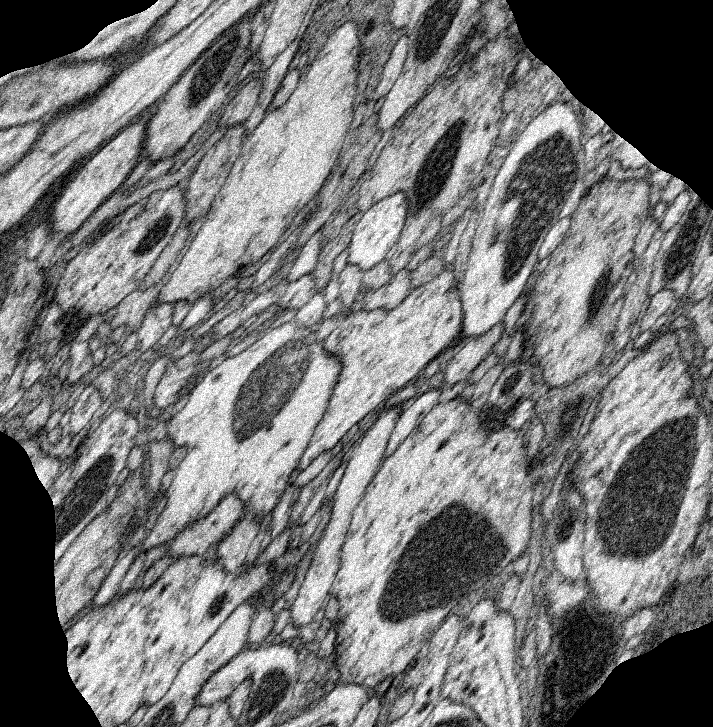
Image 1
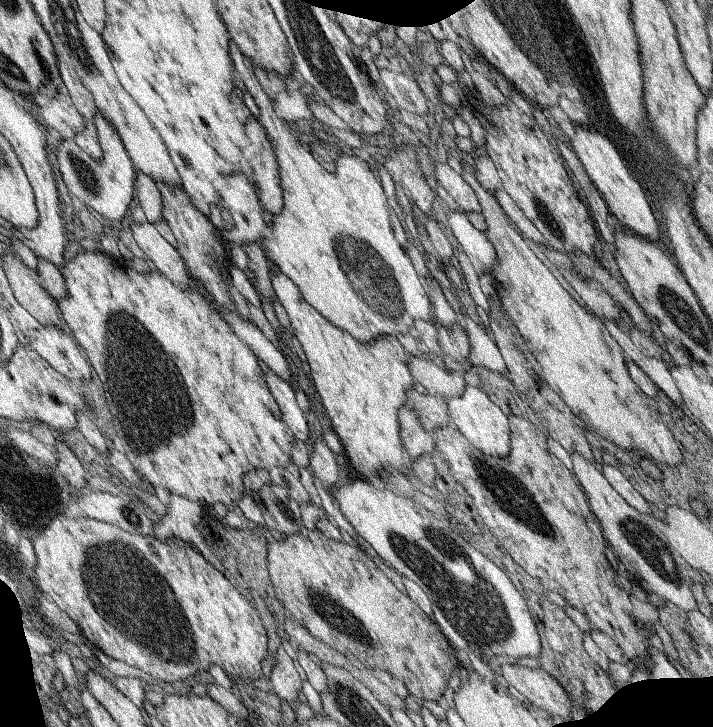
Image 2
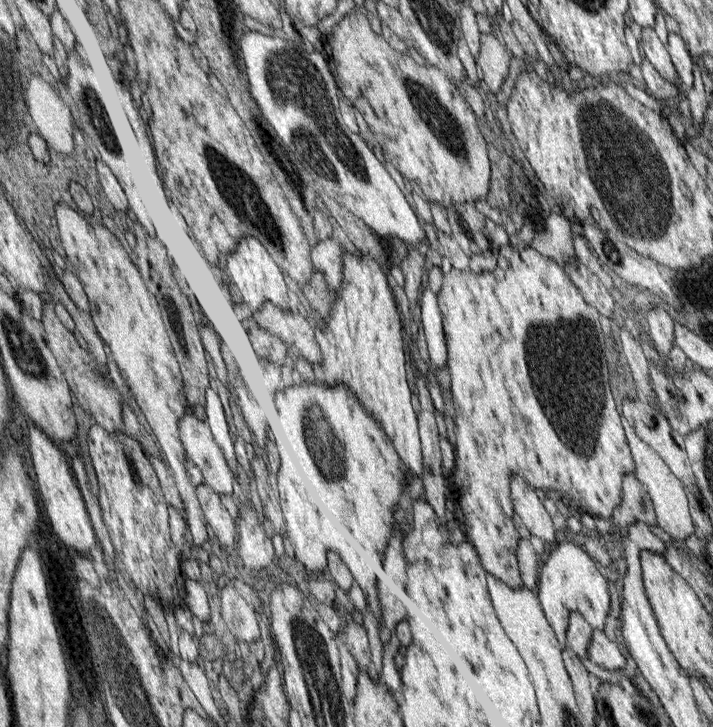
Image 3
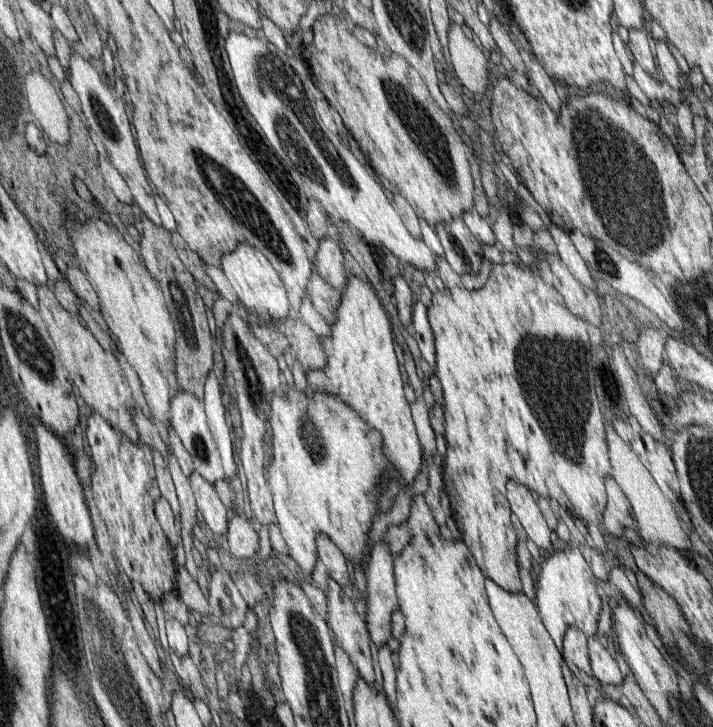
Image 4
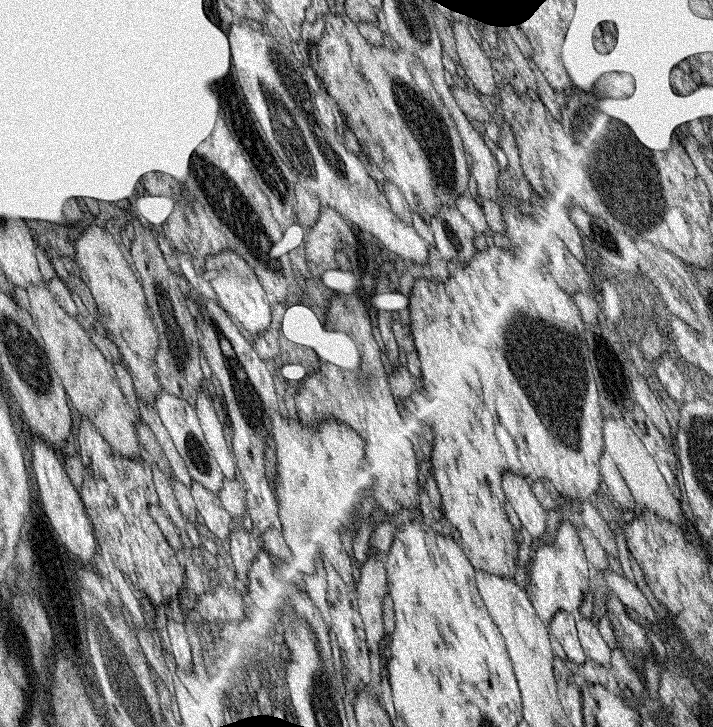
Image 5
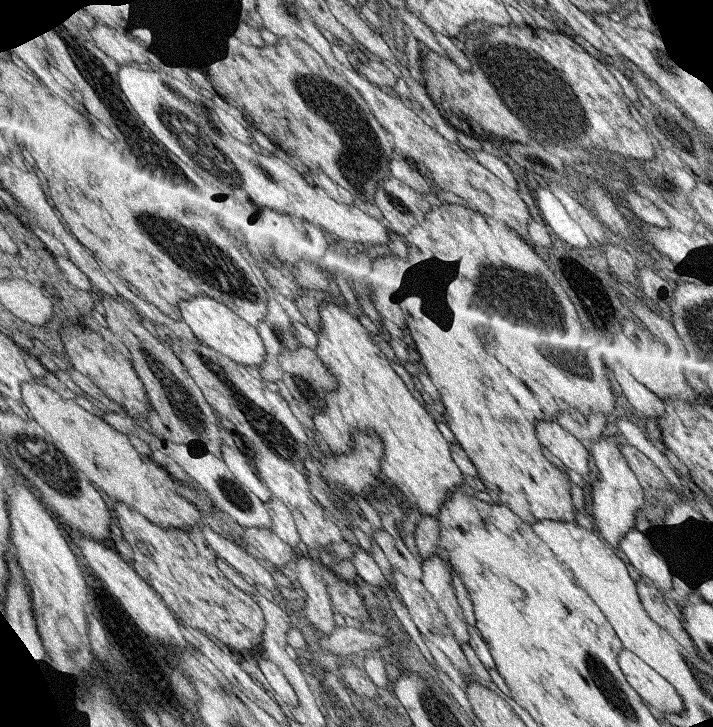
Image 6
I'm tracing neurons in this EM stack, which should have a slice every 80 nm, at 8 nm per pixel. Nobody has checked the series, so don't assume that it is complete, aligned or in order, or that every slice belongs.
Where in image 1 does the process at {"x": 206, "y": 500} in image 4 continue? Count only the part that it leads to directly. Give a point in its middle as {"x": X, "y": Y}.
{"x": 157, "y": 321}

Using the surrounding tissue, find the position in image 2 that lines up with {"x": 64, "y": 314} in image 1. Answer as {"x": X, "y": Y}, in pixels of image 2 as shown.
{"x": 493, "y": 110}

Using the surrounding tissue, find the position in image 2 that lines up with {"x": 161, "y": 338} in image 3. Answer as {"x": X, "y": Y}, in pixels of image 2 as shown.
{"x": 548, "y": 353}

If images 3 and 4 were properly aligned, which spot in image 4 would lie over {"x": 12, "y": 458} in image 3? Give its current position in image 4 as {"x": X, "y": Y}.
{"x": 17, "y": 448}

